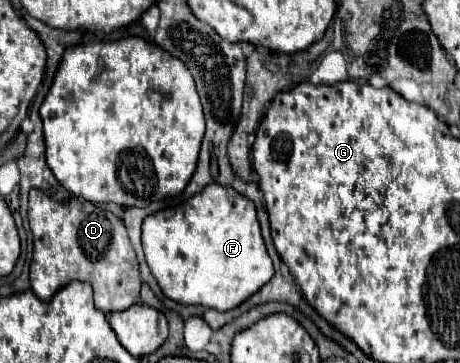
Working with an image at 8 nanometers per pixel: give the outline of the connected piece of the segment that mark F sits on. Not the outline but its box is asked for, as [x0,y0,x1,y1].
[143,185,273,311]

